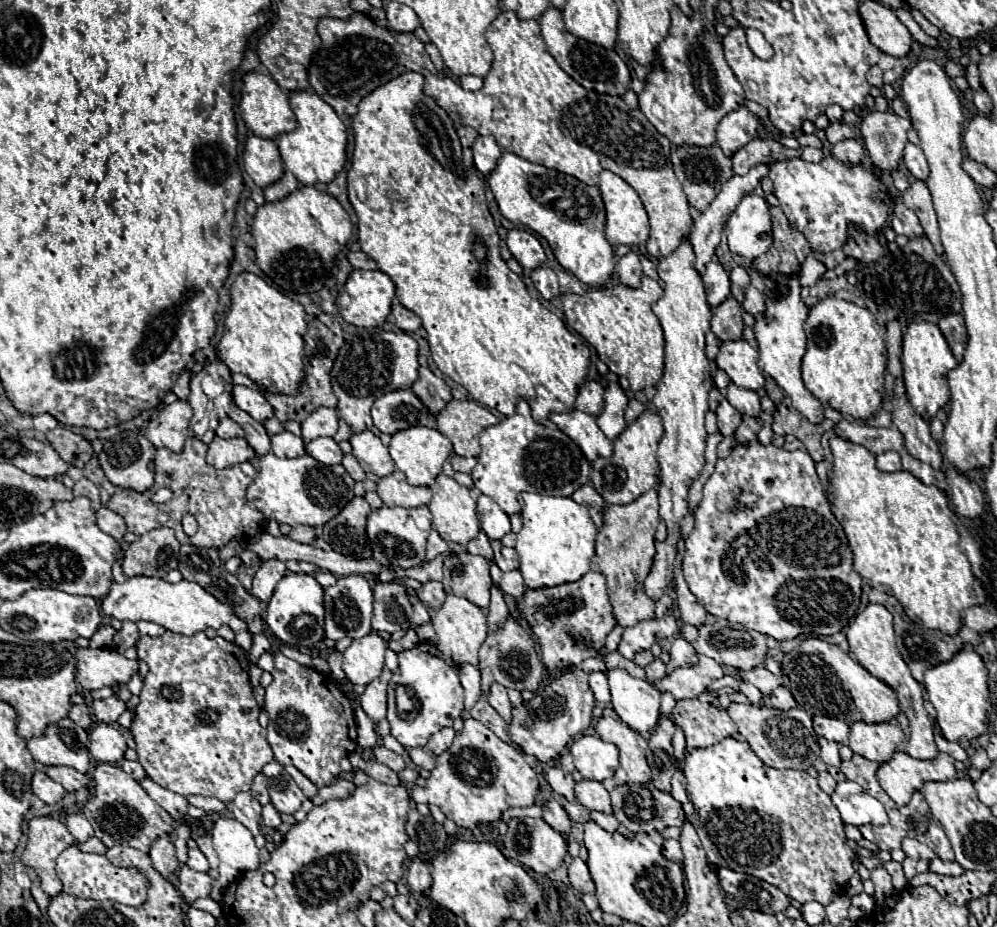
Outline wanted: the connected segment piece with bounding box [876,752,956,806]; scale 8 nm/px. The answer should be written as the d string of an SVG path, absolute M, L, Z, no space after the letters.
M896 752L894 758L890 762L884 762L878 766L876 770L876 778L880 782L880 786L886 790L886 794L898 804L904 806L906 802L910 802L914 792L922 790L922 784L928 780L952 780L956 776L956 768L954 768L954 758L940 752L934 760L916 760L904 752Z

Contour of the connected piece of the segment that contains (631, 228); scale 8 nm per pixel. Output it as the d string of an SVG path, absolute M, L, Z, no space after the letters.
M610 170L600 172L600 192L606 204L606 238L612 246L636 246L648 240L648 214L630 184Z

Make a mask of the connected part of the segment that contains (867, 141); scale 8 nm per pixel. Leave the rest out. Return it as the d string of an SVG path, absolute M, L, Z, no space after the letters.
M892 110L888 112L870 112L862 118L860 134L864 146L870 154L870 160L876 168L886 174L892 174L900 168L902 150L906 146L906 132L912 128L910 120L900 118Z

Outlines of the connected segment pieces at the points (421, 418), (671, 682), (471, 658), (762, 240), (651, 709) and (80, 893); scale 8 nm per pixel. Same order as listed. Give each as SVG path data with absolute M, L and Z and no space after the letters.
M394 390L372 406L372 420L380 432L396 434L410 426L432 426L434 418L412 390Z
M698 656L698 662L694 666L676 668L672 674L658 680L654 686L660 692L664 690L670 692L676 700L698 698L702 692L706 692L712 680L722 678L722 676L724 676L724 668L718 662L706 656Z
M450 594L446 598L446 602L442 604L442 608L436 612L436 616L432 616L432 624L434 624L434 630L436 630L434 644L440 652L448 654L448 650L450 650L452 660L458 662L458 664L472 664L472 666L478 664L478 650L480 650L480 646L482 646L482 642L486 640L486 634L488 634L486 616L478 606L474 606L466 598Z
M746 194L726 220L726 236L732 254L754 260L772 244L768 202L758 194Z
M608 670L612 708L632 730L646 734L660 718L660 692L626 670Z
M76 844L60 854L56 872L64 884L64 892L78 898L92 898L92 900L106 898L128 906L140 906L146 900L146 878L138 868L116 868L114 864L110 864L106 856L84 854L78 850Z

